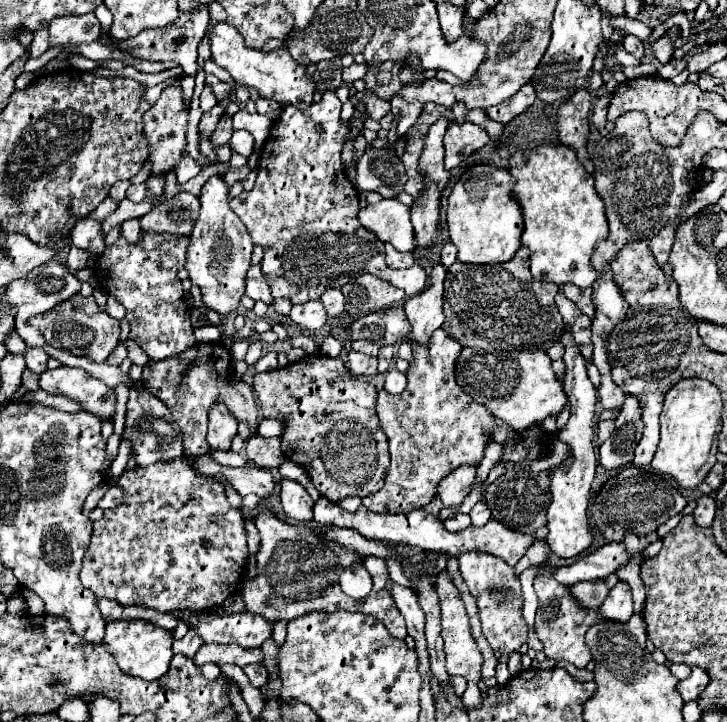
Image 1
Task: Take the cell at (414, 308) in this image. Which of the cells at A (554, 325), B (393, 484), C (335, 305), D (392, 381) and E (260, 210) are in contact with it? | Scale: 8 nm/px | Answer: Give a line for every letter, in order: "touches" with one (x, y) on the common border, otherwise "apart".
A: touches (442, 298)
B: touches (429, 340)
C: apart
D: apart
E: touches (423, 290)

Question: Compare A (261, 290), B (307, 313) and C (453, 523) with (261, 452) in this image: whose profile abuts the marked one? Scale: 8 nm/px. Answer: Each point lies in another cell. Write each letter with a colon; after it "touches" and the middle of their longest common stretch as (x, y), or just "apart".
A: apart
B: apart
C: apart

